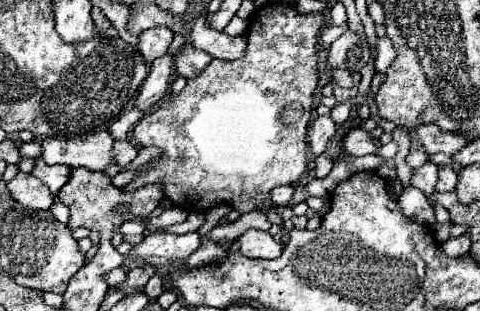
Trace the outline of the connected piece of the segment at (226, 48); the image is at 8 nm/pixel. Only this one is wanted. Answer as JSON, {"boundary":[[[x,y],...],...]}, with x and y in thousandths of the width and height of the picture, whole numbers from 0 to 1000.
{"boundary":[[[425,51],[404,64],[396,122],[400,122],[400,141],[408,154],[417,154],[417,161],[433,167],[442,186],[458,186],[458,193],[496,193],[496,186],[504,186],[504,174],[513,161],[513,135],[517,135],[513,103],[483,122],[467,103],[433,90],[429,71],[425,71]]]}

